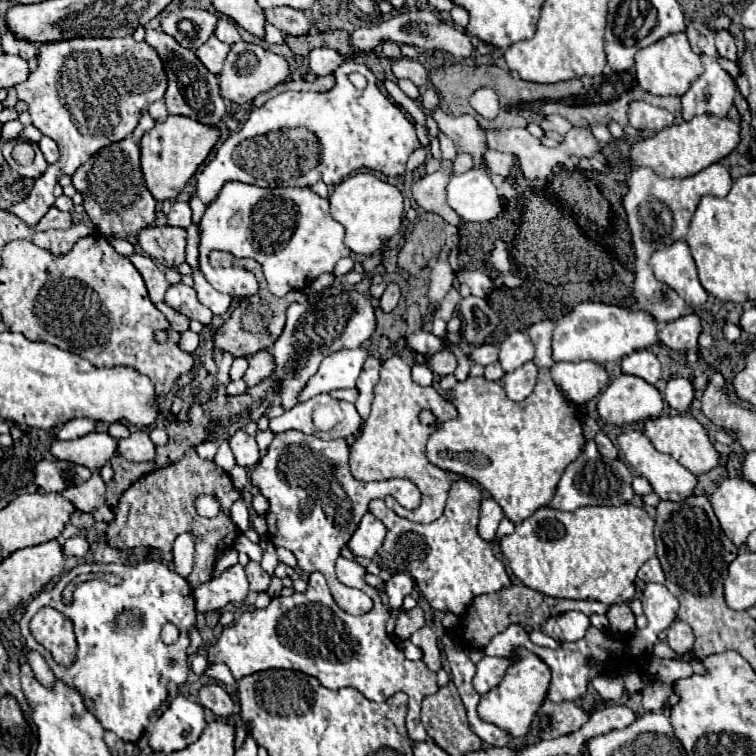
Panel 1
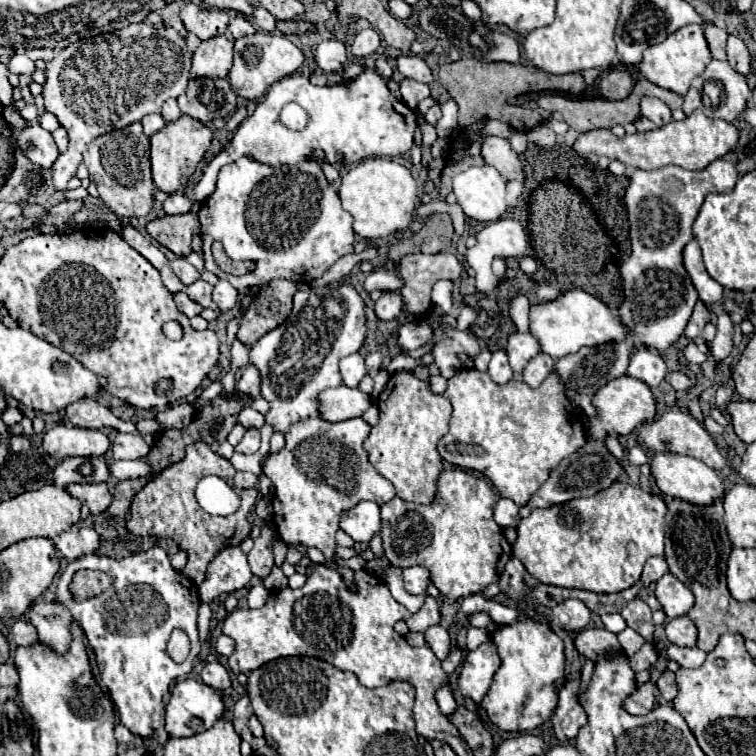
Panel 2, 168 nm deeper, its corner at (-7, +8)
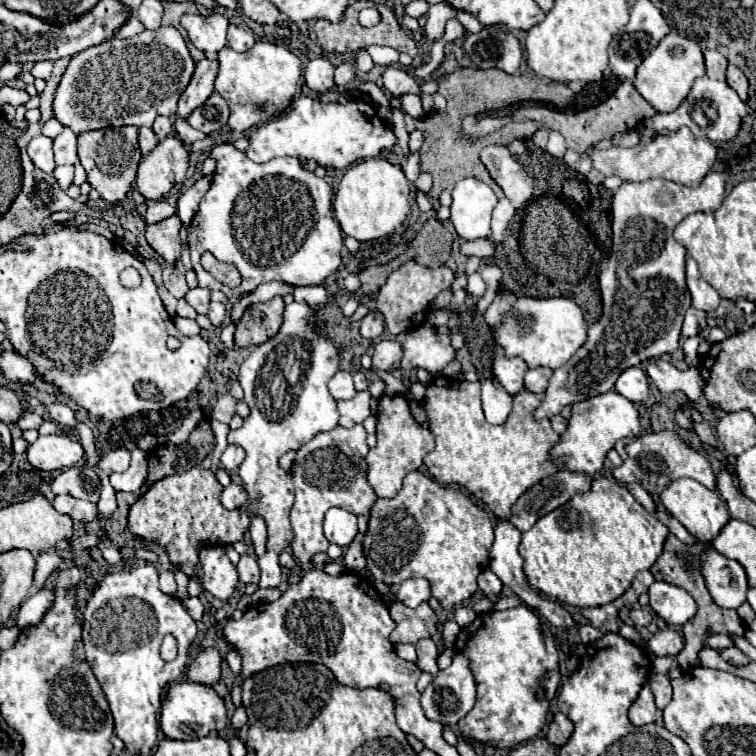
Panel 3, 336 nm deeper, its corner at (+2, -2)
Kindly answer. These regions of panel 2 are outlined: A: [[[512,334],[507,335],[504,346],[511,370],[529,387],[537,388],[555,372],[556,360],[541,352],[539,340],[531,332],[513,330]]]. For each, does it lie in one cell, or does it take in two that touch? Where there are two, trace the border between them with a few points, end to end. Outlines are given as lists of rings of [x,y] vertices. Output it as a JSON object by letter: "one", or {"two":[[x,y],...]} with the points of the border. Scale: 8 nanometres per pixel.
{"A":{"two":[[540,352],[524,367],[521,376]]}}

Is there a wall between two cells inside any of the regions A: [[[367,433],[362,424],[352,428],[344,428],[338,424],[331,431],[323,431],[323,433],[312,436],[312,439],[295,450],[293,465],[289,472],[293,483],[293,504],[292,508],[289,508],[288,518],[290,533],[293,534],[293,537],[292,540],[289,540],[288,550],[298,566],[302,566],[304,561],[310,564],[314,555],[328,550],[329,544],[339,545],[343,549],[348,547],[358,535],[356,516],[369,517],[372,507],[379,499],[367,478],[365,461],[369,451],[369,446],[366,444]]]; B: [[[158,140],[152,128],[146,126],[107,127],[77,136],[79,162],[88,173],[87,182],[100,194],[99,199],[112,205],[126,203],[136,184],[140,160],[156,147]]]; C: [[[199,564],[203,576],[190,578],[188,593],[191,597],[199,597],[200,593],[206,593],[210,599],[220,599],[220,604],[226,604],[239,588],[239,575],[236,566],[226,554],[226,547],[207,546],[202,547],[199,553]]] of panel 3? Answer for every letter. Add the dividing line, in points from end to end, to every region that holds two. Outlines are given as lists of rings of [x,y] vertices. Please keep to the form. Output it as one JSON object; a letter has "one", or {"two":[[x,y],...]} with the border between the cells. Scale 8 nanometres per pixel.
{"A":{"two":[[356,515],[338,506],[332,506],[324,514],[322,535],[329,543]]},"B":{"two":[[138,128],[137,142],[142,155]]},"C":"one"}

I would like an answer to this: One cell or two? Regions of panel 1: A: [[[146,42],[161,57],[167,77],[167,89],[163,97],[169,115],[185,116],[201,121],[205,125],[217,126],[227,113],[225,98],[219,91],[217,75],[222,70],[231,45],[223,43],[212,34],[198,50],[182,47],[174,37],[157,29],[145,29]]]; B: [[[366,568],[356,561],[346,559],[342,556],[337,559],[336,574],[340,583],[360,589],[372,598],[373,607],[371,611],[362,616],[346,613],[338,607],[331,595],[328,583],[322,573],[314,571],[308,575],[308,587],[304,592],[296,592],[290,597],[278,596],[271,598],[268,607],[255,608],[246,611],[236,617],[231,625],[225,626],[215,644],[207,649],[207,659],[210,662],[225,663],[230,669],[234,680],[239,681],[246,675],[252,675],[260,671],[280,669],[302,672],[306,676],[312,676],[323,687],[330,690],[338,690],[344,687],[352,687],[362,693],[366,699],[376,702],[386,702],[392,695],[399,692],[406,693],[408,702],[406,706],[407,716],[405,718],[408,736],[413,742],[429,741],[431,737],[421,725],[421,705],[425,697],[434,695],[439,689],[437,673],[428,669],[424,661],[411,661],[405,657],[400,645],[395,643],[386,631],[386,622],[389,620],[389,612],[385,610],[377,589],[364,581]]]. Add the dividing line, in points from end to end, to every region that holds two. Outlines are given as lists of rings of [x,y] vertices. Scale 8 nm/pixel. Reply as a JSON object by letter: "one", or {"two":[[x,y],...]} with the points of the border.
{"A":{"two":[[195,50],[197,58],[216,75]]},"B":"one"}

